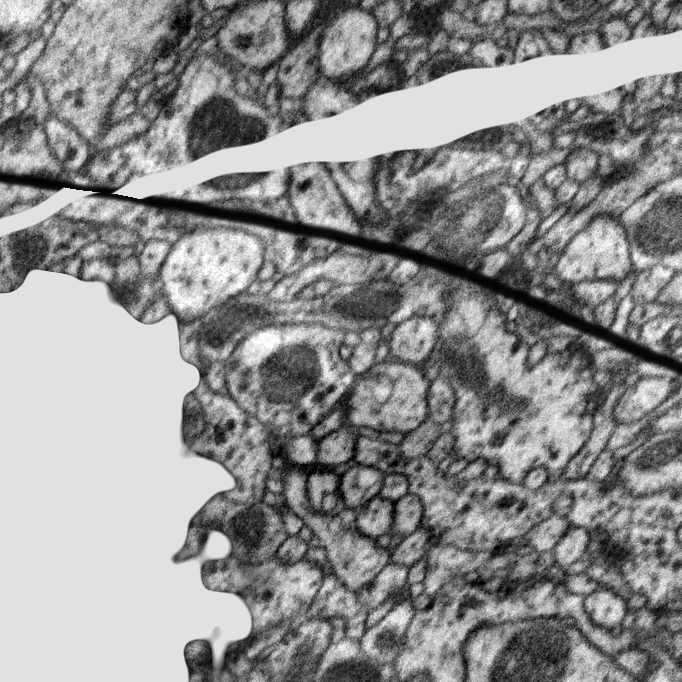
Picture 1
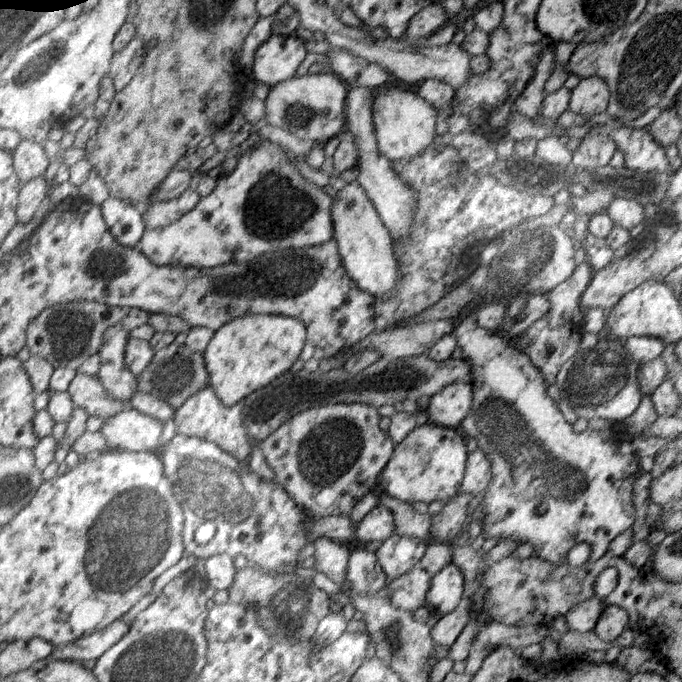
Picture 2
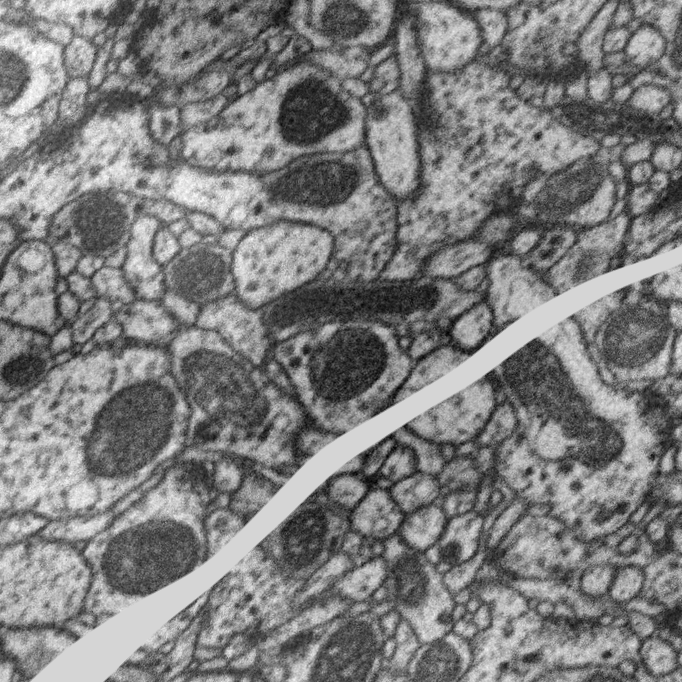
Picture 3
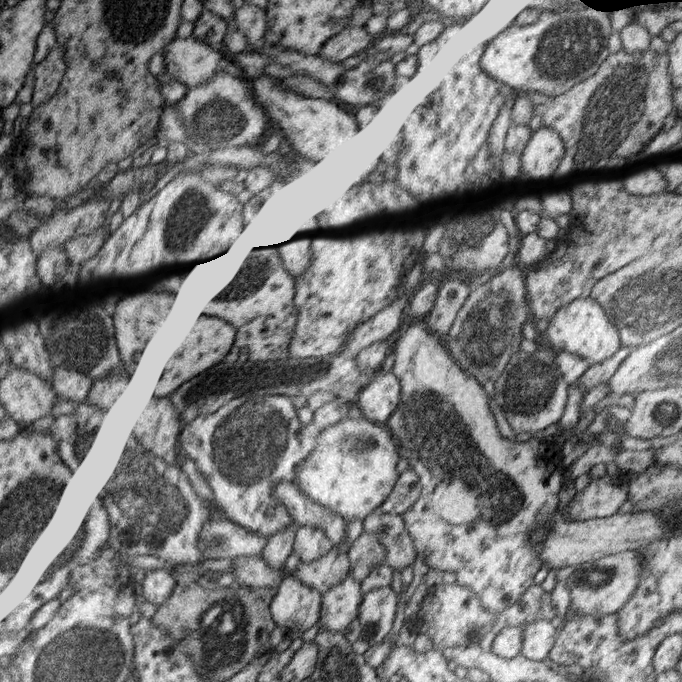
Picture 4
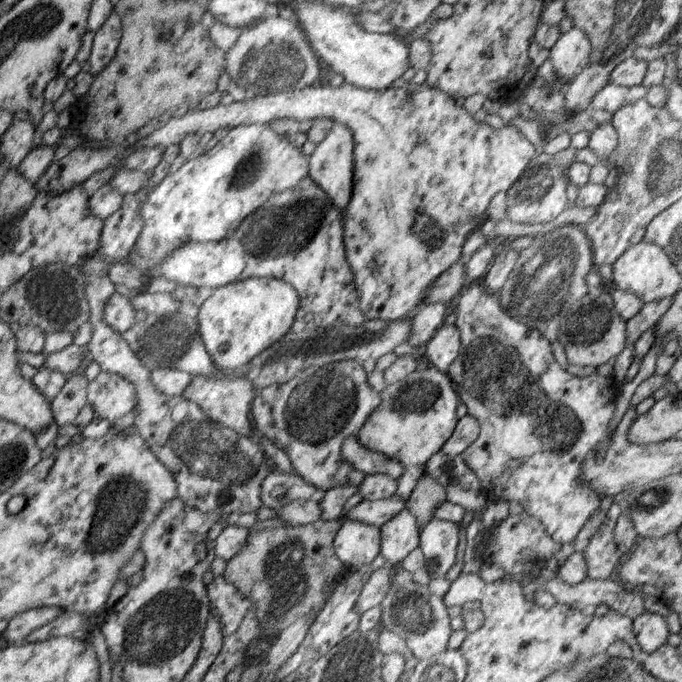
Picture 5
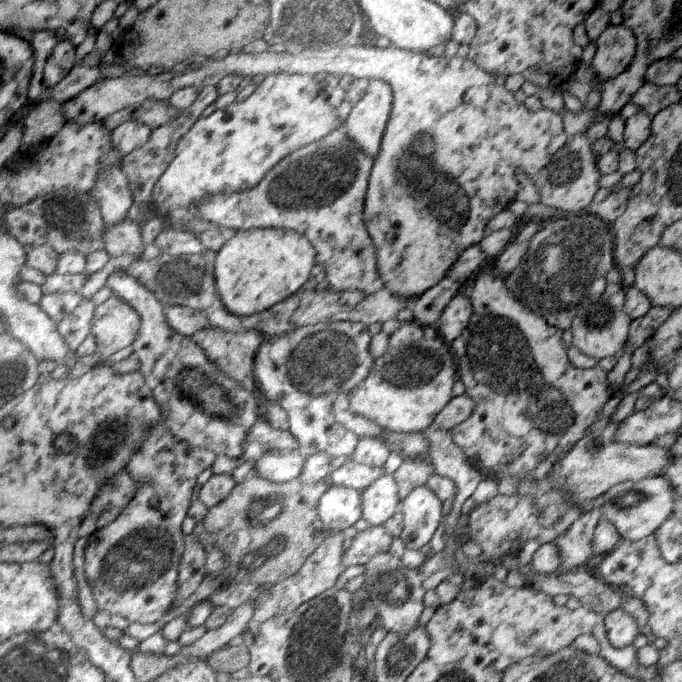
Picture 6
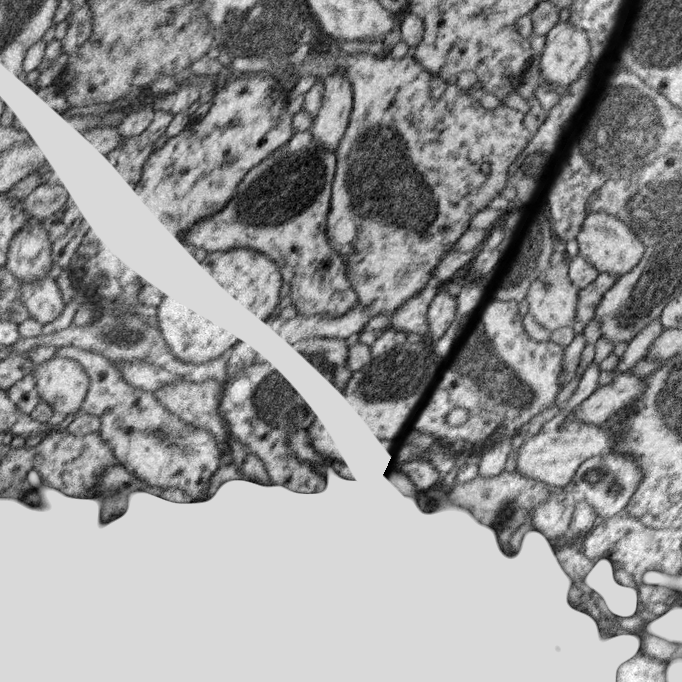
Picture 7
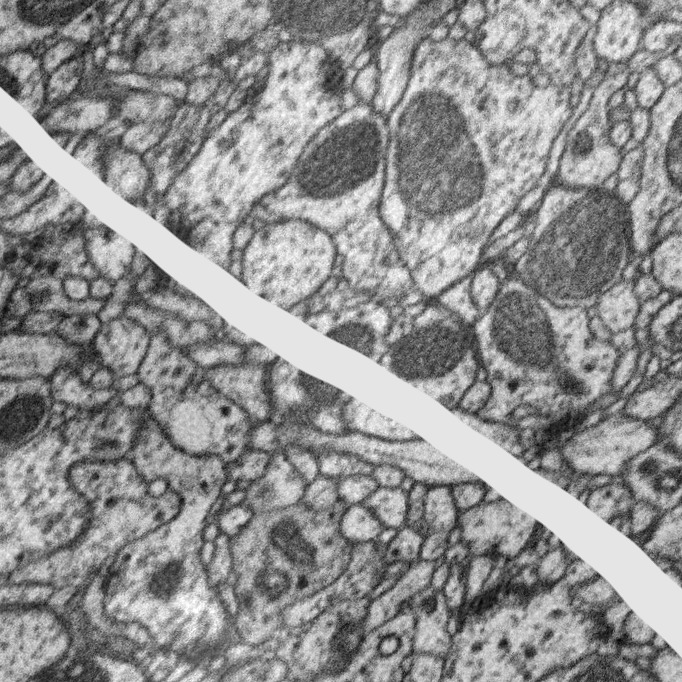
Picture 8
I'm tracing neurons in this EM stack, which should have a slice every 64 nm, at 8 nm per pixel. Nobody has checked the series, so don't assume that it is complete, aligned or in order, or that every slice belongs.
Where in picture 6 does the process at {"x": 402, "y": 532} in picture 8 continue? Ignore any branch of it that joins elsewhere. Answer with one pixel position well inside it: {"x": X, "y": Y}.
{"x": 367, "y": 544}

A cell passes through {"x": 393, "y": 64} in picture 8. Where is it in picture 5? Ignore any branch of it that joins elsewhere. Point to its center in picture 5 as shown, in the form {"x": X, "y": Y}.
{"x": 331, "y": 166}

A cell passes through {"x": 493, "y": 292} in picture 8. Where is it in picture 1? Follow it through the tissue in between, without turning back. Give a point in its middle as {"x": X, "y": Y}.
{"x": 414, "y": 339}

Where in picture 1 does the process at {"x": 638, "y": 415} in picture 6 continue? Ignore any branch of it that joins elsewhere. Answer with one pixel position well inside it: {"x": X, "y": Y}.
{"x": 648, "y": 394}

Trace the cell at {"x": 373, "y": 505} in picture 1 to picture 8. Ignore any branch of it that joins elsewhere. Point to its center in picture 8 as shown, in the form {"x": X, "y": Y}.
{"x": 390, "y": 505}

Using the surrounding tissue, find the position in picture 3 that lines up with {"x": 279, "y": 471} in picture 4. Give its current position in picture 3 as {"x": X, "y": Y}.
{"x": 370, "y": 390}

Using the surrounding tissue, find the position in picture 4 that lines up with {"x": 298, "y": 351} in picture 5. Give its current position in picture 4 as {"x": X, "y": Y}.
{"x": 228, "y": 382}

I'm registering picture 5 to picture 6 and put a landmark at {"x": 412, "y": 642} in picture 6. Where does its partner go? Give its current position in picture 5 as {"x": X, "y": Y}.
{"x": 445, "y": 671}

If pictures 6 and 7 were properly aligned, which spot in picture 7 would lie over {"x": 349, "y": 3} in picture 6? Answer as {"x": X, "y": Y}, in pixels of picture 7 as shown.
{"x": 299, "y": 9}

